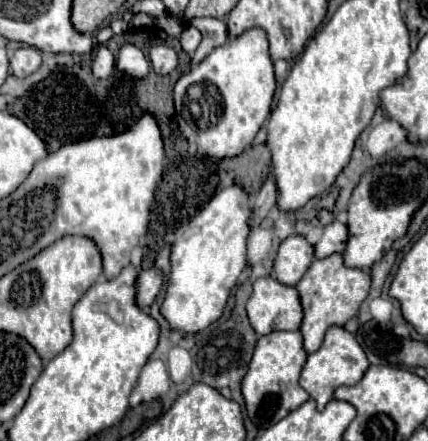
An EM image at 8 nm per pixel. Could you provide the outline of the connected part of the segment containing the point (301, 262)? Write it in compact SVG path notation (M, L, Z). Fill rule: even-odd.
M289 236L281 242L273 272L279 282L295 286L313 262L313 246L305 236Z

